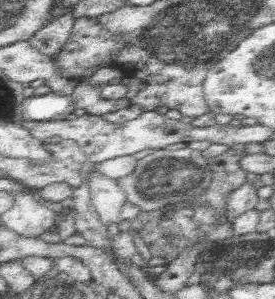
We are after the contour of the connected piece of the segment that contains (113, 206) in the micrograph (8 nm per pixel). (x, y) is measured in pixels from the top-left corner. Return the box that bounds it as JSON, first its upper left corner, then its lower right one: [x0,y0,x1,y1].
[87,167,126,226]

